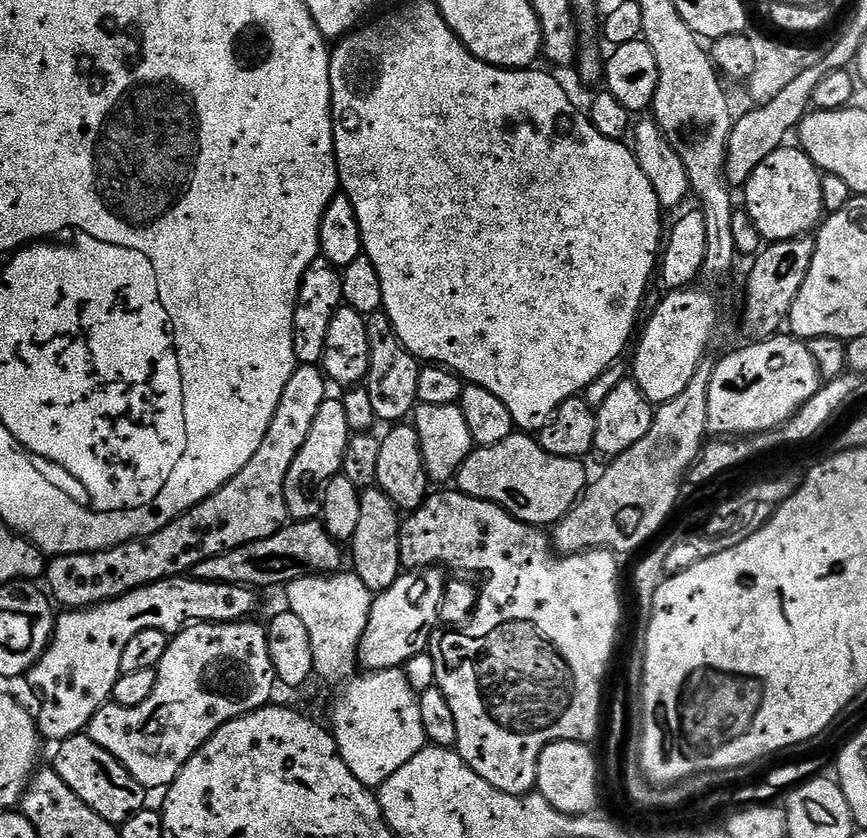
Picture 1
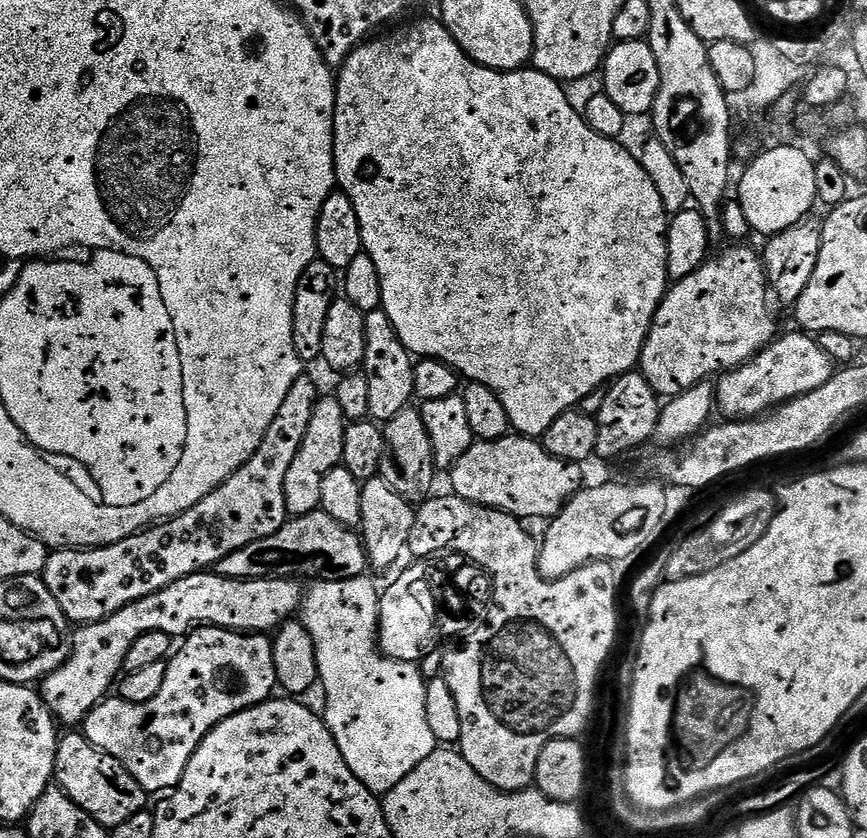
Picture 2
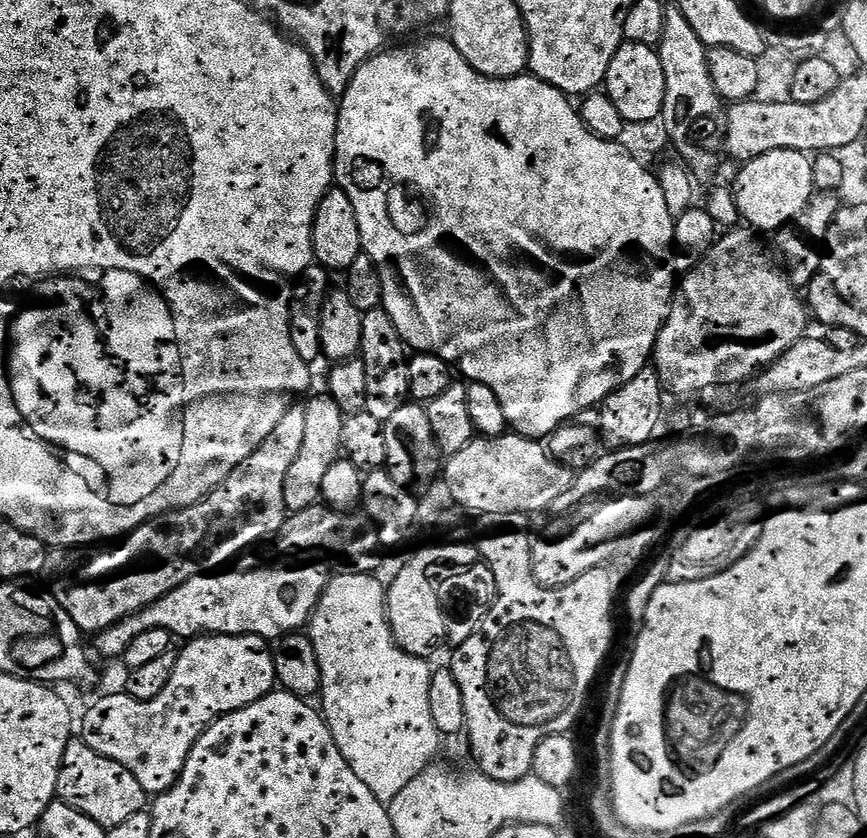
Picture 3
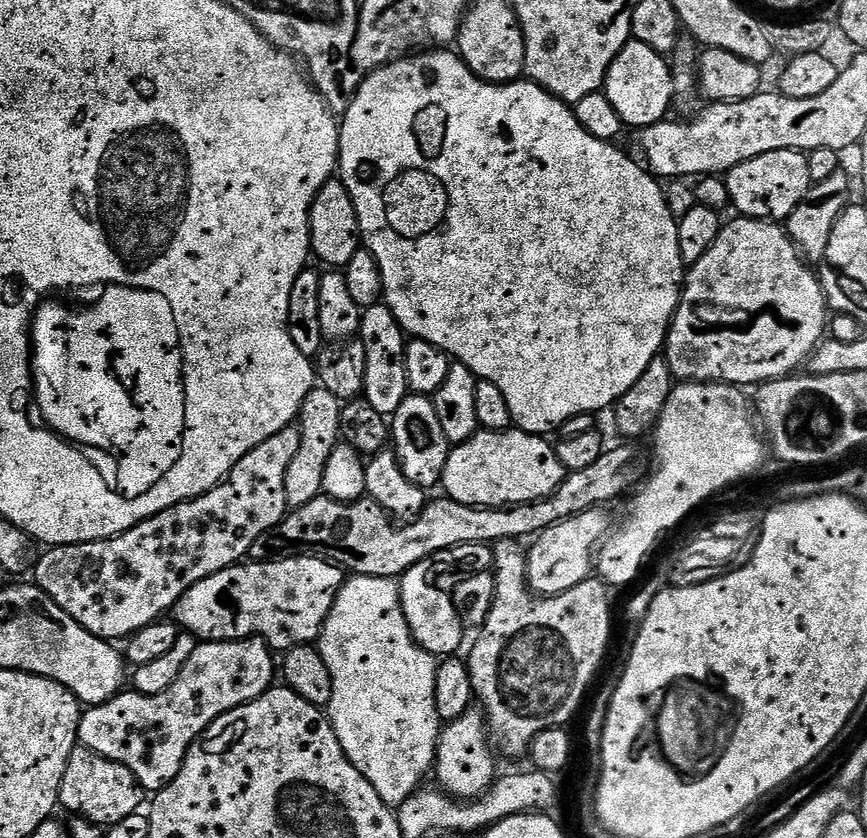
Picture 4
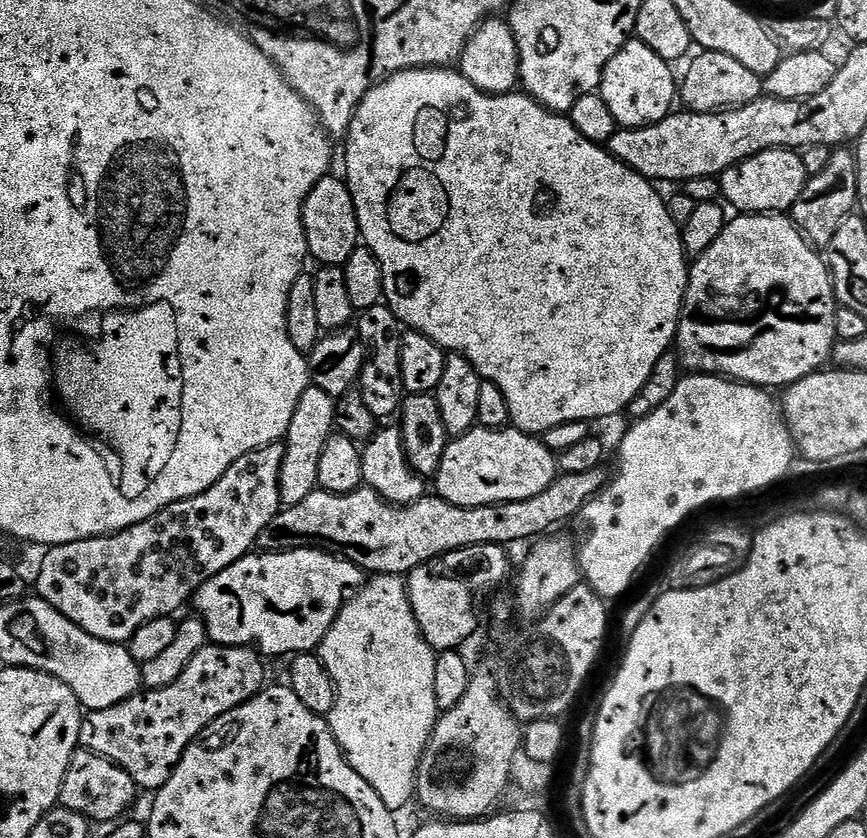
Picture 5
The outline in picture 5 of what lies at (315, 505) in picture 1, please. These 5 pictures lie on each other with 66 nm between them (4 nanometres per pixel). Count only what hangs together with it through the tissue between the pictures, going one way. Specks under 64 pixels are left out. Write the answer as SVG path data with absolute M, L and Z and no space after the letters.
M309 386L302 398L298 398L298 406L294 410L294 418L290 418L288 432L282 441L284 457L280 467L280 502L284 508L298 506L305 498L318 488L318 462L322 459L322 450L326 450L326 442L334 435L336 400L326 390Z

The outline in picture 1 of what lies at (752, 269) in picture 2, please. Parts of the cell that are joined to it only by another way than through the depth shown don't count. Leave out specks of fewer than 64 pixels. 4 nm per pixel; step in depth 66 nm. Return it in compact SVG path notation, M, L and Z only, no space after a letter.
M689 286L683 290L669 291L668 297L649 318L644 333L643 328L639 333L632 368L630 364L630 376L653 406L670 402L670 398L678 398L678 394L686 390L690 378L694 378L694 370L705 363L707 356L704 355L712 344L712 335L716 332L720 312L716 309L715 298L708 292L699 292L698 289L699 287Z

